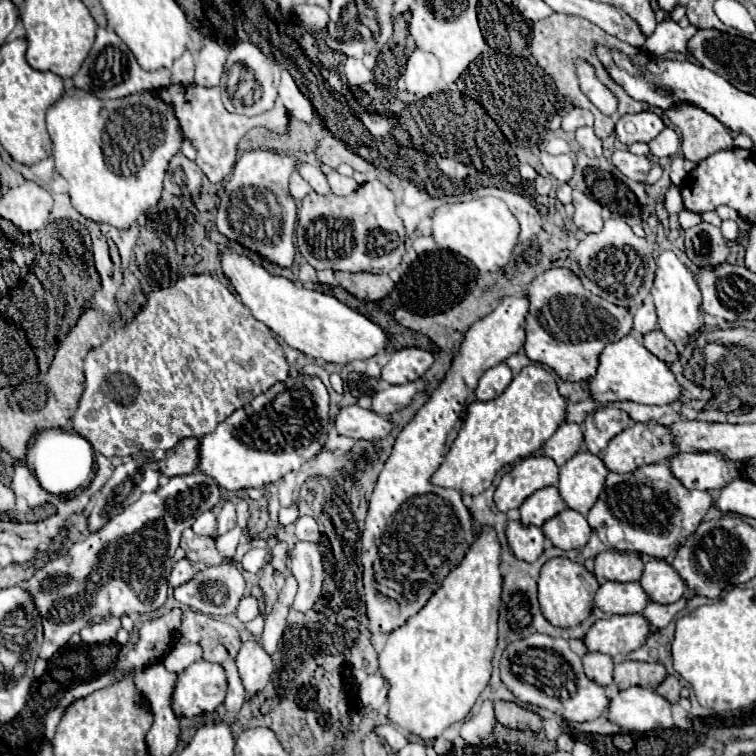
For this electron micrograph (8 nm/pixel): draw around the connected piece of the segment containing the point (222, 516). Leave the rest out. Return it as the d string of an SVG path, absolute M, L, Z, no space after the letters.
M224 502L218 514L218 534L226 534L230 528L236 526L236 506L234 502Z

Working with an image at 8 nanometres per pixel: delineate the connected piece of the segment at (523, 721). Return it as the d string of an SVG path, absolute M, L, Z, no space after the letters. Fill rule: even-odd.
M498 700L498 702L494 702L494 712L496 712L496 720L500 724L504 724L506 728L532 730L532 732L538 732L542 728L542 718L536 712L522 708L514 702Z

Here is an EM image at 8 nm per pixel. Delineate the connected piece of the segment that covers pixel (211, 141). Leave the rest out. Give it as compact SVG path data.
M178 84L178 86L162 88L158 94L162 96L162 100L166 100L168 104L174 106L174 112L176 112L176 118L180 120L184 138L192 140L192 144L198 150L196 164L208 176L210 182L220 182L224 176L228 176L228 172L232 170L234 160L236 160L236 144L240 140L240 134L246 134L252 126L266 126L272 132L286 132L288 112L280 102L270 112L256 116L256 118L248 118L248 116L240 116L240 114L230 114L224 108L224 104L220 100L220 88L180 86Z

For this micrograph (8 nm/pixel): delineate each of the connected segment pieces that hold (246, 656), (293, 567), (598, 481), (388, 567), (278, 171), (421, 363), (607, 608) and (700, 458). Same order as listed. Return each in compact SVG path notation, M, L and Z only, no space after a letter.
M254 638L242 642L242 648L236 656L236 666L246 686L248 698L254 696L258 690L262 690L268 684L272 668L274 668L270 654Z
M298 540L294 544L290 556L290 572L298 580L298 594L294 598L292 608L298 612L306 612L318 600L324 578L322 556L314 542Z
M588 450L578 452L574 458L570 458L560 468L558 484L566 506L586 516L604 490L604 480L608 472L610 470L602 462L602 458Z
M504 298L486 318L464 334L452 364L426 404L402 428L372 492L362 534L364 600L372 632L392 632L414 616L440 586L444 576L460 564L474 540L468 510L456 490L430 484L430 476L444 462L458 436L468 404L476 400L474 378L504 362L524 346L526 298Z
M246 150L240 154L230 180L220 196L216 226L242 246L256 250L260 256L274 264L290 266L294 262L294 226L296 226L296 204L288 192L290 174L296 172L302 162L286 152L274 150Z
M402 348L392 354L390 362L382 368L380 380L388 384L408 384L418 378L432 366L432 352L420 348Z
M604 582L594 596L594 604L606 614L638 614L648 602L650 596L640 582Z
M696 452L670 458L672 474L690 490L720 490L724 484L730 484L738 476L742 476L744 466L736 464L728 458L716 456L712 452Z

